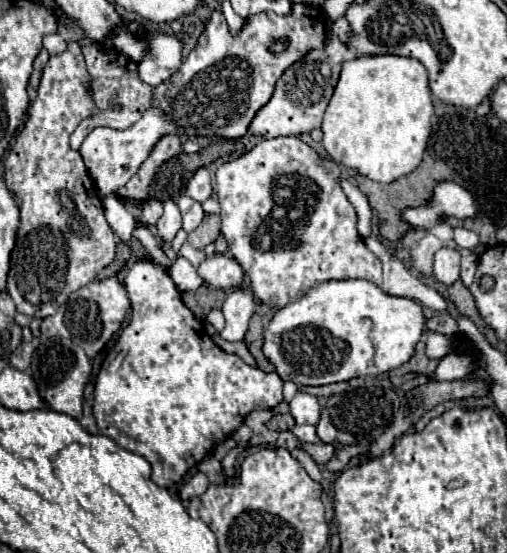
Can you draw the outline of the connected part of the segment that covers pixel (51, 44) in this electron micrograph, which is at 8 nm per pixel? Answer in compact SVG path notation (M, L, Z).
M50 34L44 38L44 48L50 52L50 56L66 52L66 40L60 34Z

